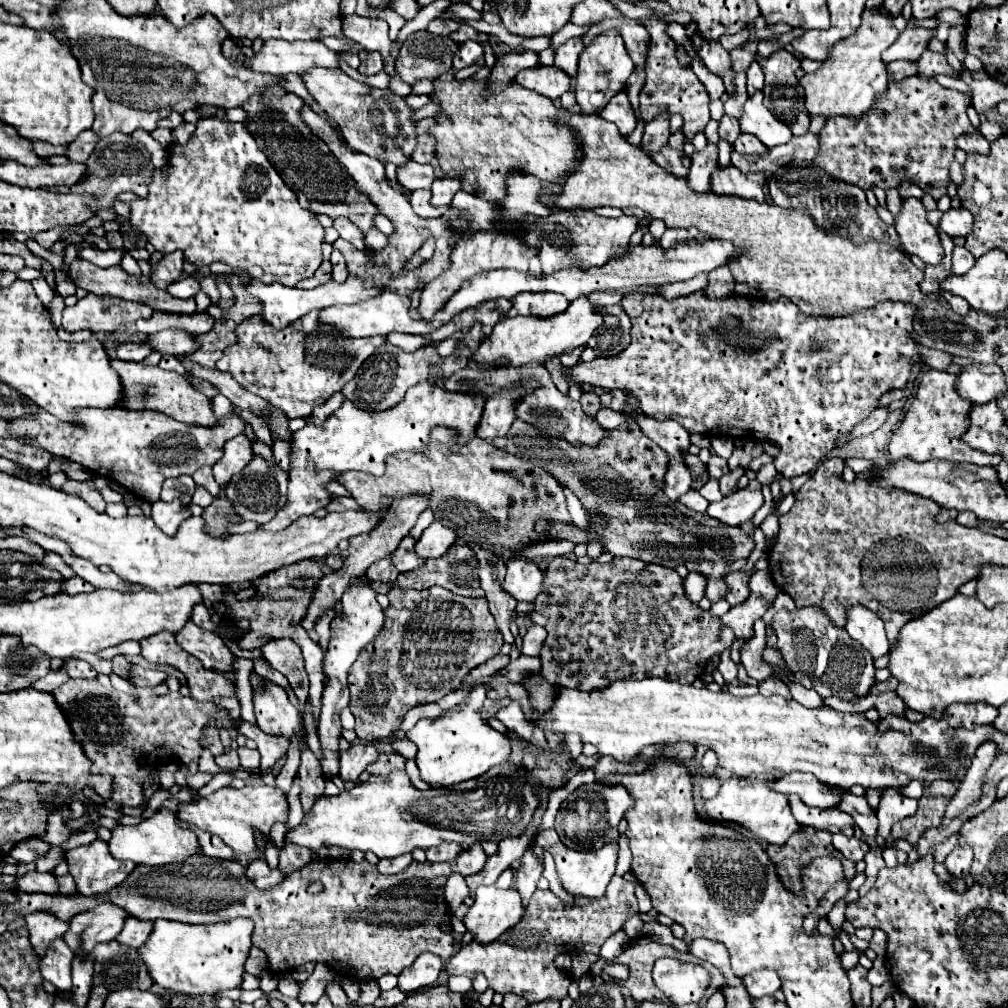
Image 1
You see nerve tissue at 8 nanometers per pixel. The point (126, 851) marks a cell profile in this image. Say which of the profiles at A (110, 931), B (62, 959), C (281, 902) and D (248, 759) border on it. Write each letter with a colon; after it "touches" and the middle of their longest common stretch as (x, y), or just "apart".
A: apart
B: apart
C: touches (169, 863)
D: apart

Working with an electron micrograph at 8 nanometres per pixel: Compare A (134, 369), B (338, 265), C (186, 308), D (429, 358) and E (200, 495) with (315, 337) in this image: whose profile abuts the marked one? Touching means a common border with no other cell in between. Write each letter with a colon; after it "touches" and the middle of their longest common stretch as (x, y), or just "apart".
A: apart
B: apart
C: apart
D: touches (359, 367)
E: apart

